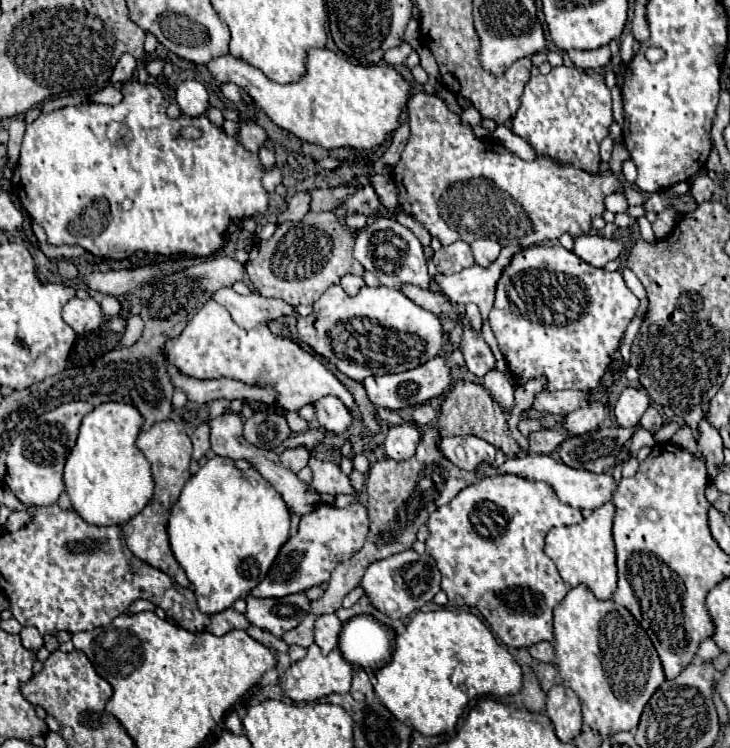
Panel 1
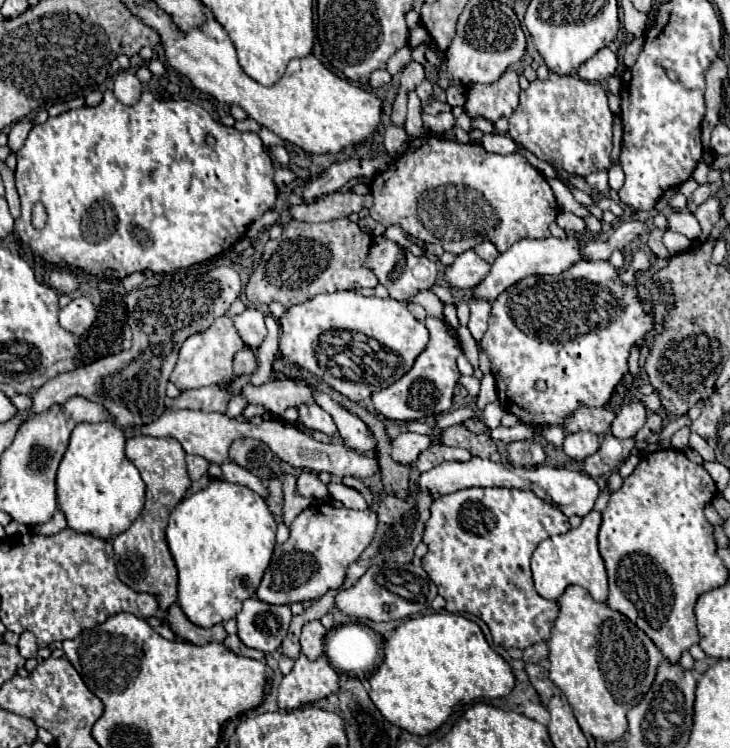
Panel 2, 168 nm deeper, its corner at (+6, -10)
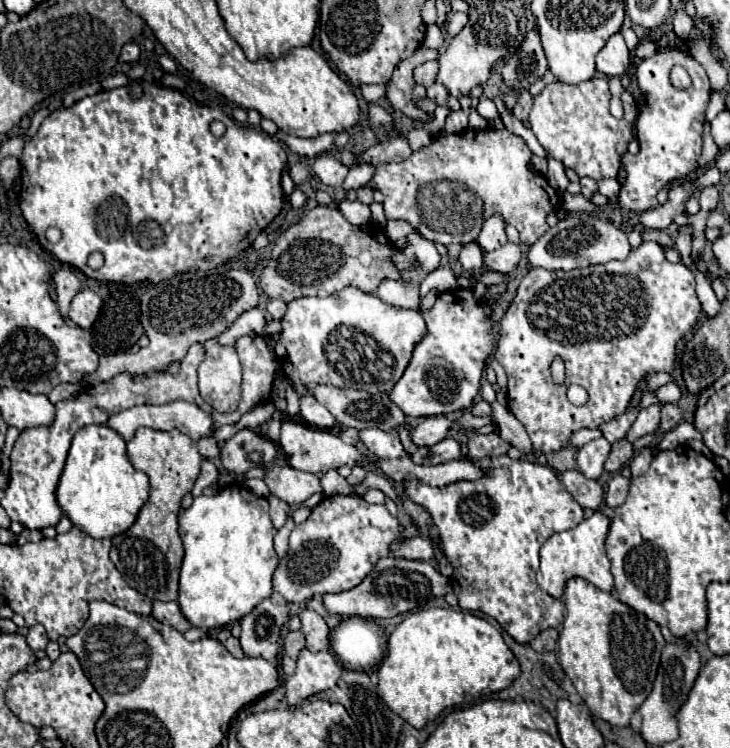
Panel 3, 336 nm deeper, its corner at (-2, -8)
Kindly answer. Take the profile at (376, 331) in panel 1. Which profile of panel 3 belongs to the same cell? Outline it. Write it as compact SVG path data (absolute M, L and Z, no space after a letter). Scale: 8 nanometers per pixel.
M346 286L324 298L298 298L288 304L288 312L282 318L282 334L276 346L276 356L282 362L284 372L292 378L292 384L304 388L306 384L330 384L338 388L366 390L370 394L390 392L402 378L414 348L428 334L426 322L418 310L404 310L382 302L374 294L366 294L358 288Z

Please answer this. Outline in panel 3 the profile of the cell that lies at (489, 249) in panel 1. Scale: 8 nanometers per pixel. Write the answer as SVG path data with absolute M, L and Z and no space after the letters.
M492 216L492 218L488 218L488 220L484 222L482 232L480 232L480 236L478 236L478 244L482 246L482 250L492 252L492 250L502 248L502 246L508 242L506 232L504 232L504 226L506 226L506 224L502 222L500 216Z

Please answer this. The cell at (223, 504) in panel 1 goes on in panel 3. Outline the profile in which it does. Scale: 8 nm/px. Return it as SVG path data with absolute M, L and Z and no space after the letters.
M228 486L214 496L198 496L192 506L180 512L178 532L184 544L184 562L180 570L178 604L186 620L196 628L222 628L250 614L264 598L272 594L272 574L278 566L274 552L276 528L268 514L266 498L256 496L244 486Z

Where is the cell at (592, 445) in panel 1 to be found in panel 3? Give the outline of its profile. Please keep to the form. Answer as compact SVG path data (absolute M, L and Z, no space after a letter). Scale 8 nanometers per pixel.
M626 438L616 440L616 442L612 444L610 456L608 456L604 468L606 468L608 472L618 472L618 470L620 470L632 456L634 456L634 448L632 448L632 444L630 444Z

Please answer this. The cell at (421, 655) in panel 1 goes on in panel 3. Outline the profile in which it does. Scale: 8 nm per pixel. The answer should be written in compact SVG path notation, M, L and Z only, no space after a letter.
M422 608L406 616L388 638L388 654L378 670L378 694L394 714L404 718L414 728L424 728L444 708L466 704L472 696L500 692L520 676L520 666L510 648L504 644L502 634L469 611L460 608Z

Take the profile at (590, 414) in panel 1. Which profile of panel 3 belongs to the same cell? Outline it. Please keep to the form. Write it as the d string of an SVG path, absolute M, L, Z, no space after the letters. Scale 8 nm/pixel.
M596 438L578 450L578 468L586 478L598 480L604 472L604 462L610 452L610 442L606 438Z

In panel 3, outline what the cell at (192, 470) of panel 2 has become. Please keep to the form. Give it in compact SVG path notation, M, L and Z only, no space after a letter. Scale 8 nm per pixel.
M204 458L204 460L202 460L202 472L200 472L198 480L196 480L194 484L192 494L194 494L194 496L202 495L206 486L214 484L216 478L218 478L218 470L216 470L214 462L208 460L208 458Z

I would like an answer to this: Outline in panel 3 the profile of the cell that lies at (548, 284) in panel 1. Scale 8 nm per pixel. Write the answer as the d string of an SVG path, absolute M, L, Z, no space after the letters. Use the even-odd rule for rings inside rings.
M642 242L640 248L632 250L628 260L620 262L620 260L614 260L614 262L606 262L606 264L596 264L596 266L588 266L588 268L578 268L578 270L570 270L570 272L550 272L550 270L530 270L520 286L518 286L518 292L512 300L512 304L508 306L508 310L504 312L502 320L500 320L500 328L498 328L498 346L496 346L496 360L504 366L506 374L508 374L508 408L510 412L524 424L530 440L532 440L532 448L534 452L538 454L550 454L550 452L556 452L564 446L568 446L568 438L574 430L578 428L598 428L602 422L608 422L610 418L622 414L626 408L628 408L628 402L638 386L638 382L648 374L648 372L670 372L672 370L672 364L674 364L674 358L676 358L676 342L688 334L696 320L700 318L700 302L696 298L696 292L694 292L694 274L684 266L684 264L670 264L666 258L664 258L664 250L660 244L656 242ZM560 356L566 364L566 380L562 386L556 386L552 382L552 376L550 376L550 364L552 360ZM570 384L578 384L582 386L588 394L590 394L590 400L586 406L574 406L568 402L566 398L566 390Z

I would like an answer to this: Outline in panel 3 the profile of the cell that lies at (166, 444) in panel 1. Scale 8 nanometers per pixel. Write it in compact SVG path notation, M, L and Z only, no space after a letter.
M138 428L136 436L128 442L128 458L136 470L150 478L150 498L142 506L134 526L112 538L110 560L122 578L140 594L162 602L178 600L178 578L184 558L182 540L178 536L180 500L192 490L200 474L202 456L196 444L180 430L160 432Z

